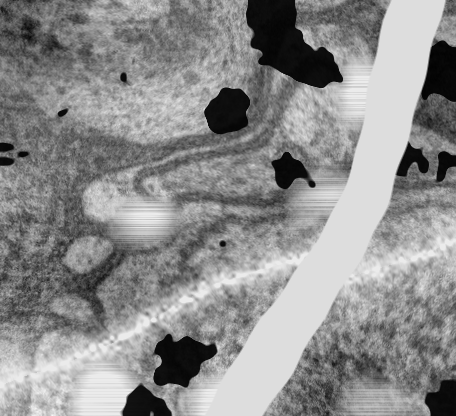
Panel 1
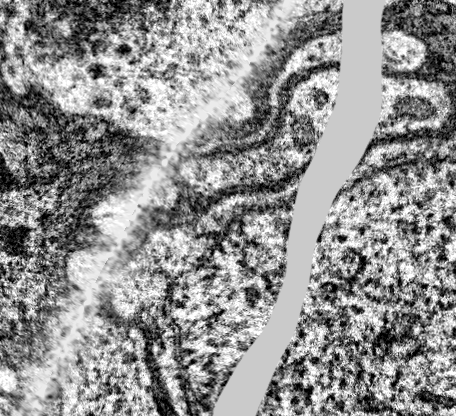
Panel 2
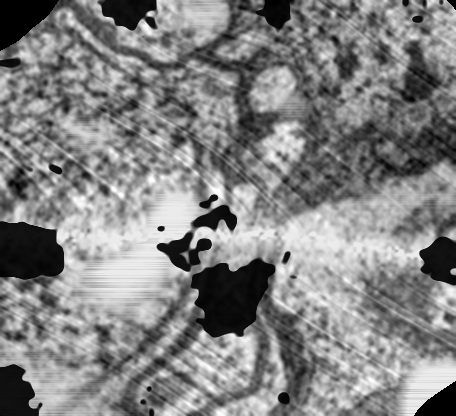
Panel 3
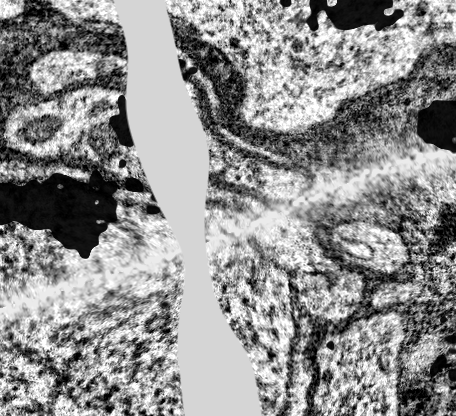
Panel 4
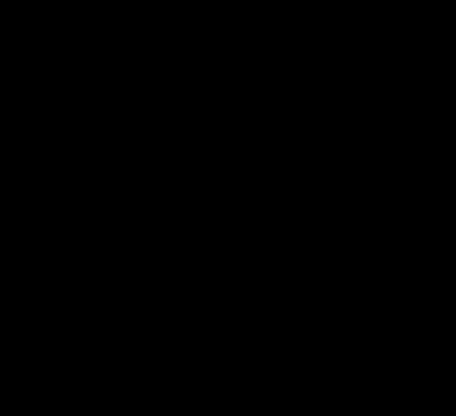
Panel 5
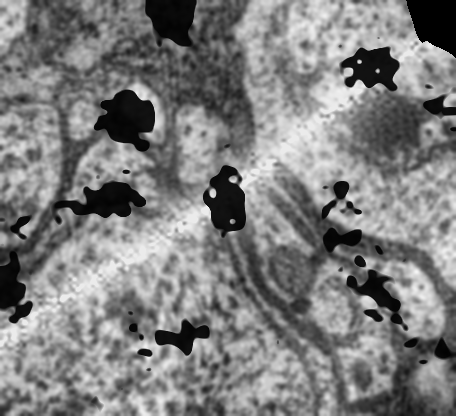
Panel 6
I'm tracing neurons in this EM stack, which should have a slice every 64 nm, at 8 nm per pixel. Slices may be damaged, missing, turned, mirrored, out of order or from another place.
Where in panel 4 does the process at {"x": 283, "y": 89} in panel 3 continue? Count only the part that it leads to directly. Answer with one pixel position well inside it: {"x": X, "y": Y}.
{"x": 390, "y": 249}

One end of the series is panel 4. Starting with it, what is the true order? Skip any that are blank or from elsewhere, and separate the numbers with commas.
4, 2, 3, 1, 6

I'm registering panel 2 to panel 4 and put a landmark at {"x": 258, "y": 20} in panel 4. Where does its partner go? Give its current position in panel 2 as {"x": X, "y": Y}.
{"x": 214, "y": 32}

